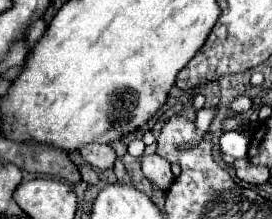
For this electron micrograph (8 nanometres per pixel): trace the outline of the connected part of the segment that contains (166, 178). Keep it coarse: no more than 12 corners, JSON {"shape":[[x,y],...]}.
{"shape":[[145,154],[141,170],[161,190],[173,182],[169,162]]}

